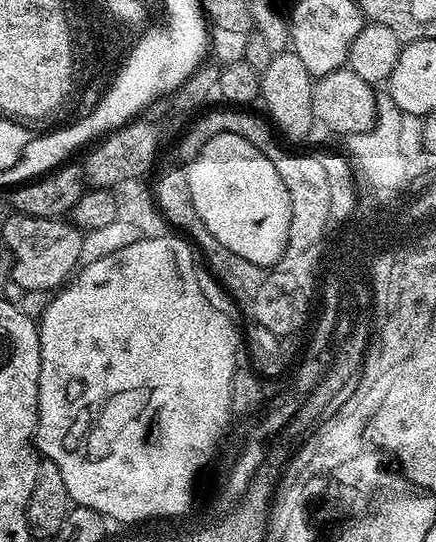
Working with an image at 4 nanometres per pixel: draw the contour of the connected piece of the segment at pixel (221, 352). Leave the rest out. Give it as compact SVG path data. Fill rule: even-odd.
M167 233L157 235L156 237L148 237L147 239L139 237L132 245L124 245L124 249L116 249L116 253L108 253L108 257L100 257L100 261L92 261L91 263L85 264L85 266L51 298L55 299L52 300L51 303L49 300L42 308L40 322L38 323L38 336L40 337L42 360L40 361L40 381L38 382L38 429L36 432L36 447L47 460L55 463L60 469L61 475L64 476L64 485L68 485L71 504L79 507L87 507L96 513L100 513L102 516L106 513L116 513L121 519L134 522L140 518L140 513L181 510L182 506L184 506L184 496L190 491L191 473L196 469L202 471L203 468L206 467L205 463L213 457L214 450L217 449L218 442L221 441L222 434L226 431L226 426L229 425L230 419L232 420L230 398L232 397L232 377L236 370L236 364L234 364L236 354L232 346L232 328L228 325L224 325L223 319L216 317L214 311L209 311L205 301L200 301L198 283L192 278L190 271L190 257L193 253L194 251L192 250L191 244L178 233Z

